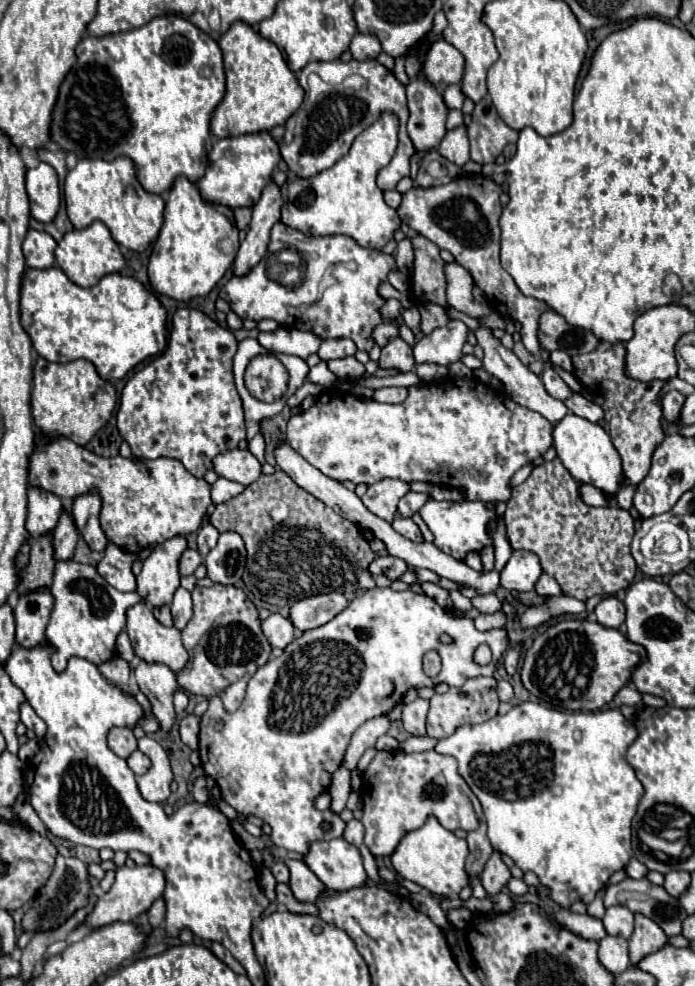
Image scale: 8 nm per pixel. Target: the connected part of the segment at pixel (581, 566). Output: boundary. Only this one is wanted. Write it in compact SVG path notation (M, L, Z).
M557 457L549 463L535 467L521 485L513 487L511 499L507 501L507 511L505 511L507 539L513 549L533 551L539 557L543 571L557 579L565 595L585 601L595 595L625 593L637 571L635 559L631 557L629 551L629 543L635 533L633 517L629 511L625 513L619 505L611 505L611 507L585 505L579 497L577 487L579 483L569 475L569 471L561 465Z

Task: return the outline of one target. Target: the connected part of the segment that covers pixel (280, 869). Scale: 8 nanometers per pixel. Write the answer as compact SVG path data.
M275 861L275 863L271 865L271 871L273 871L273 875L275 875L275 879L277 879L279 883L289 883L289 869L287 869L285 863Z

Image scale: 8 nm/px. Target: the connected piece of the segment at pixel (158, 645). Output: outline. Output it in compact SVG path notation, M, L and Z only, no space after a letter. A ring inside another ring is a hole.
M145 603L127 609L127 635L135 655L149 663L165 663L175 673L185 667L189 655L181 643L181 633L175 627L161 625Z

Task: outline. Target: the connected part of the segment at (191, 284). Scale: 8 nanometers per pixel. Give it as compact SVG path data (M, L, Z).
M177 177L165 203L165 217L149 259L149 279L155 291L187 301L207 295L233 265L239 249L239 229L227 205L205 201L187 177Z

